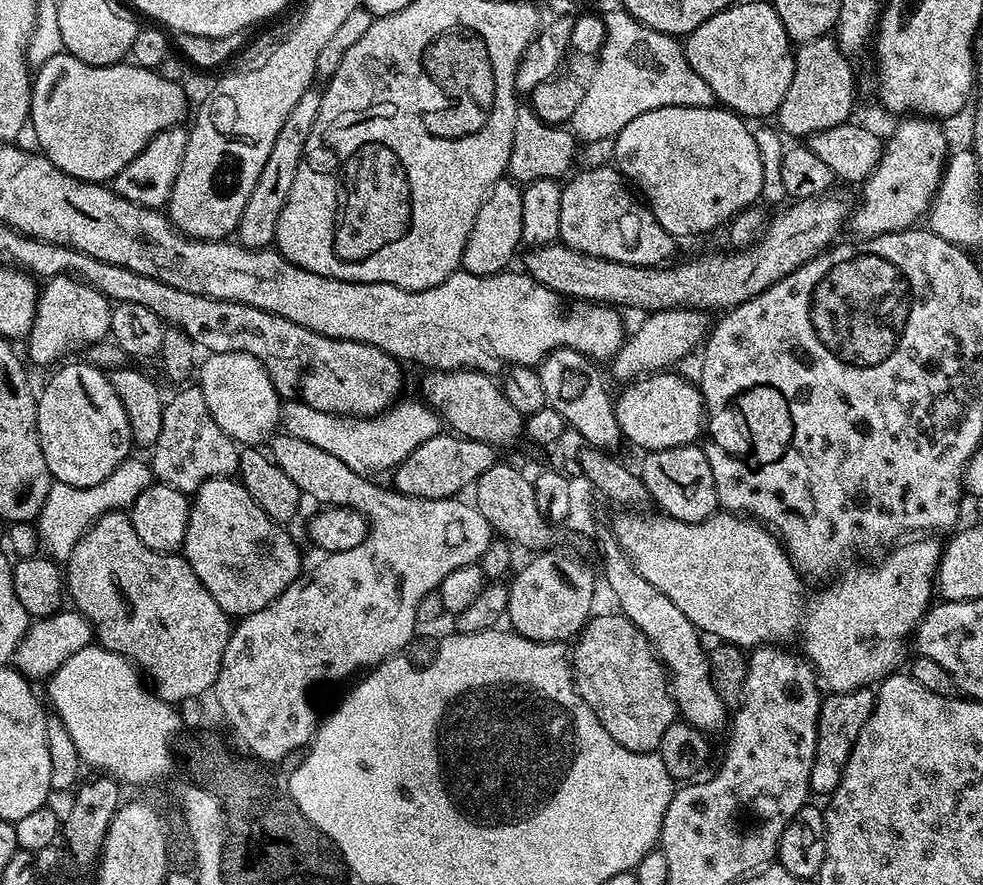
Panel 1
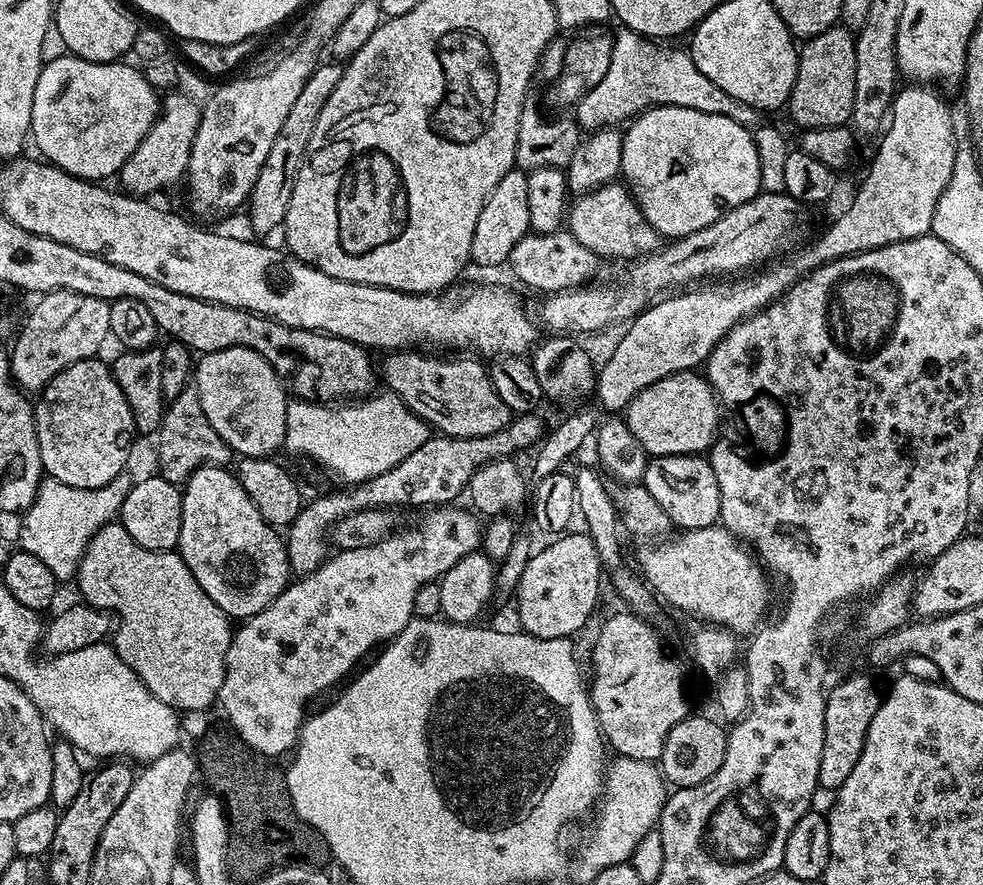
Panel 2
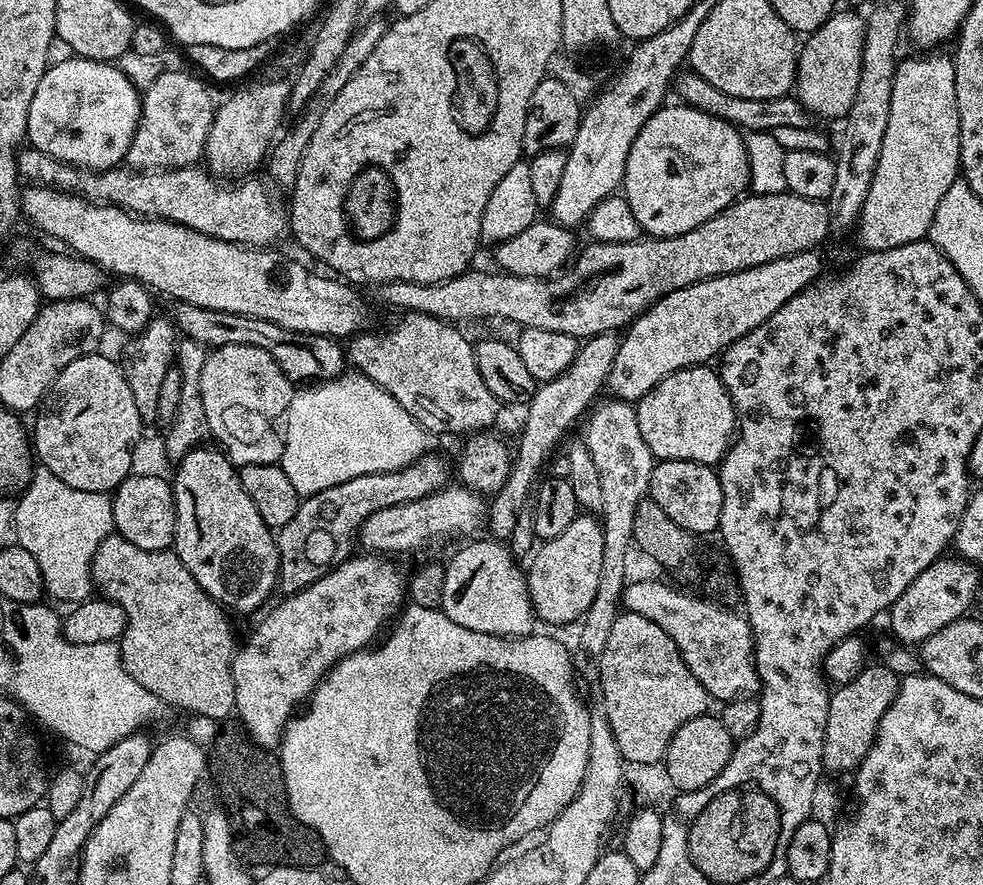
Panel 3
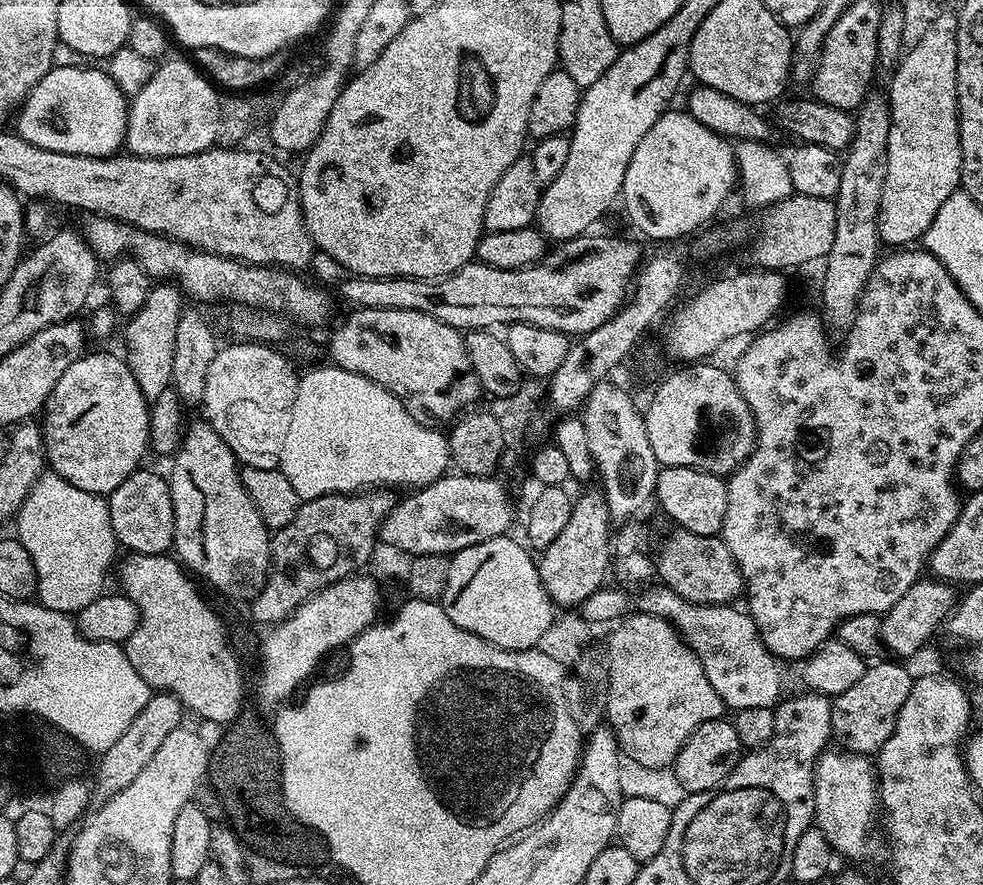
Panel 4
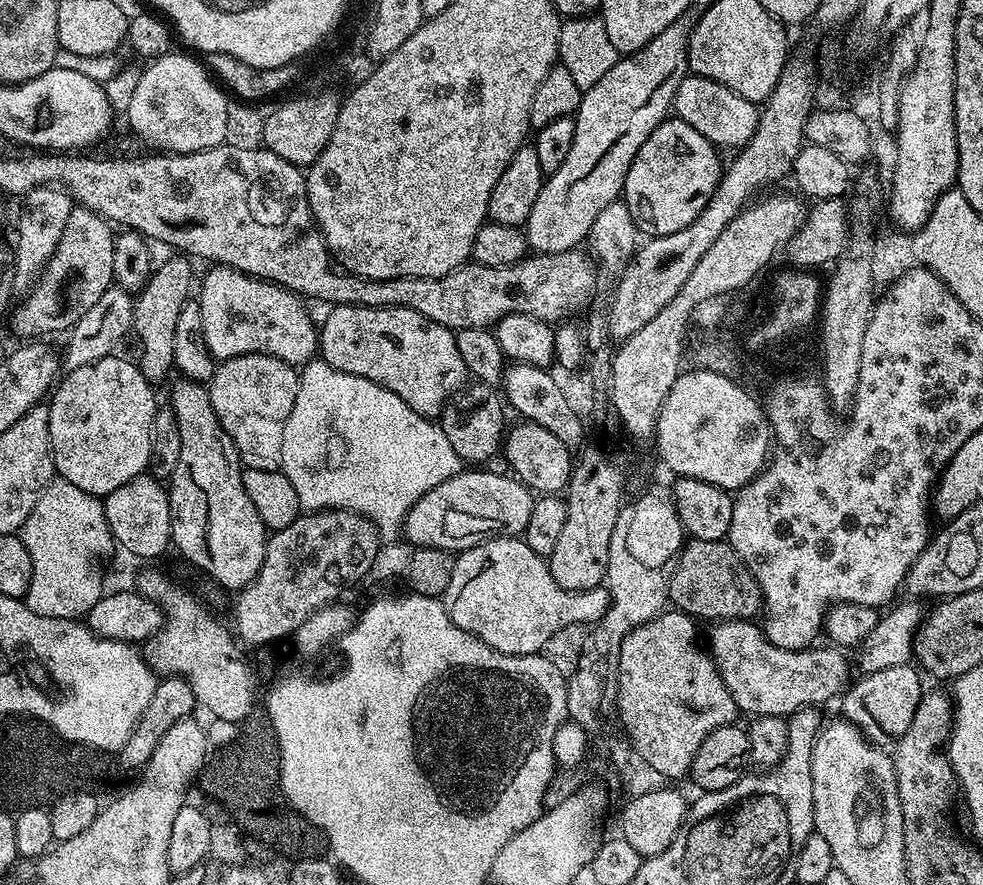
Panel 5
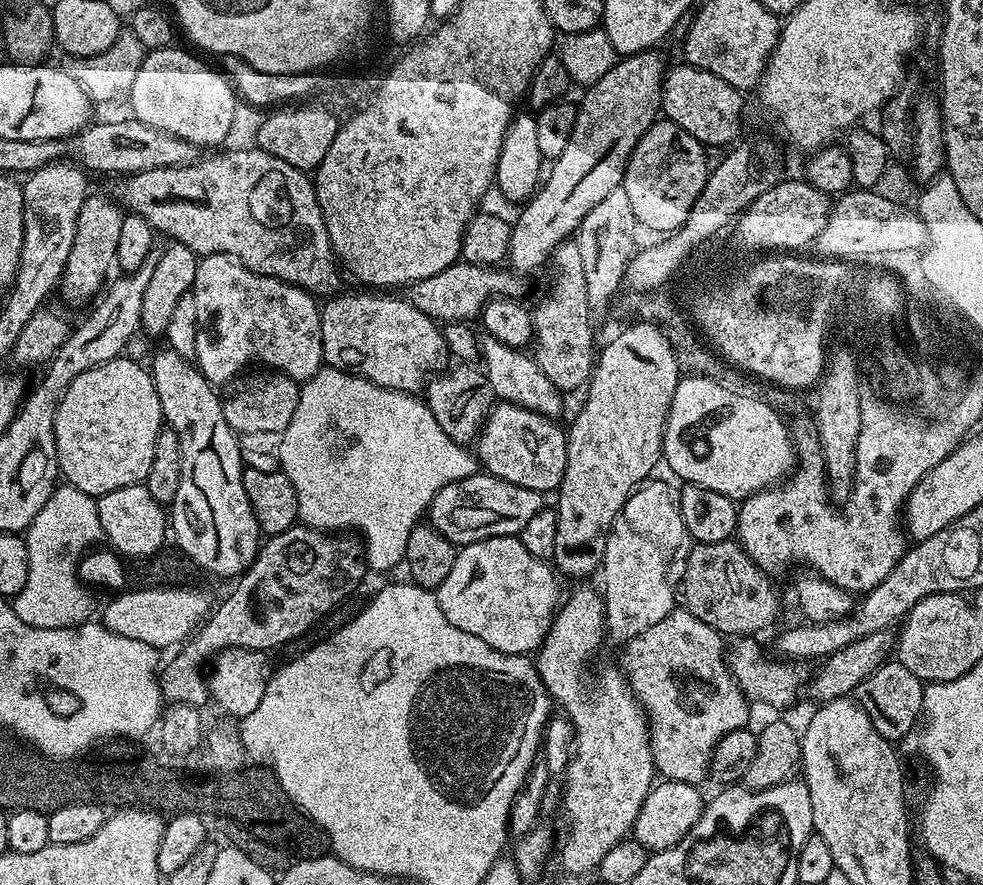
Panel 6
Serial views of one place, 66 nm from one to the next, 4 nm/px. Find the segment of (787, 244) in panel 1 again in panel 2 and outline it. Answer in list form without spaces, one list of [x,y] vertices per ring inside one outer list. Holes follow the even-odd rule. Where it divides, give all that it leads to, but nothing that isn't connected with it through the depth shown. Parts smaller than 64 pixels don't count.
[[[567,230],[558,232],[534,232],[528,235],[510,250],[510,258],[506,265],[528,288],[533,288],[539,294],[551,294],[570,290],[571,288],[582,288],[585,284],[595,281],[600,272],[601,257],[594,254],[594,250],[586,250],[578,238]]]

